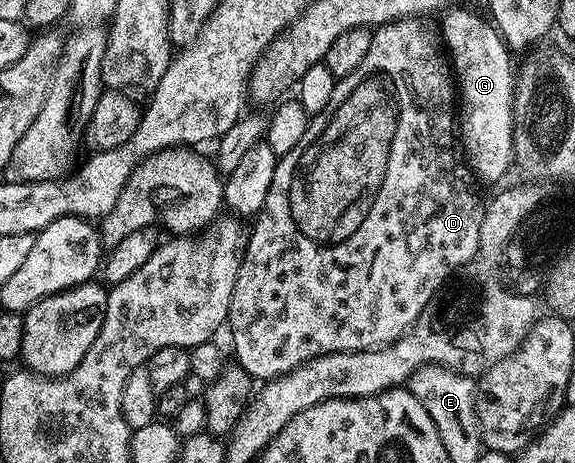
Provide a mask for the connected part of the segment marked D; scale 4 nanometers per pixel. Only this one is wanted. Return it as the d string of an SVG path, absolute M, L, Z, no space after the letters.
M415 16L399 18L396 22L385 22L375 27L362 64L358 64L350 76L337 81L334 96L330 96L330 104L326 104L322 112L311 115L302 140L298 140L290 152L279 155L274 168L274 181L270 184L270 192L266 192L266 204L255 219L256 227L253 230L251 227L246 238L226 323L226 330L232 333L232 346L237 356L235 359L254 380L277 378L314 356L389 346L416 323L422 308L426 308L426 304L430 304L430 300L444 290L446 283L453 277L451 274L456 269L455 274L468 266L481 253L480 233L486 206L480 203L472 187L469 167L462 161L458 149L458 86L442 38L440 42L435 28L424 22L427 21L423 17Z

